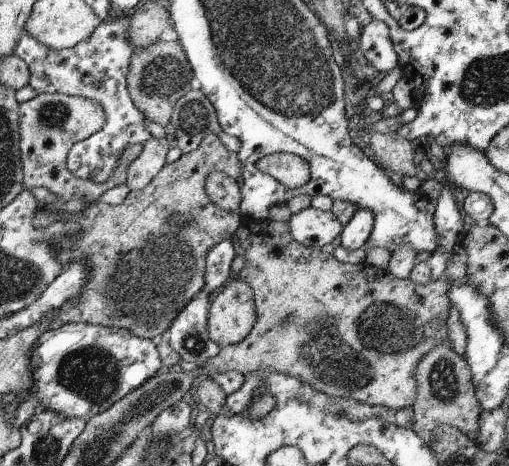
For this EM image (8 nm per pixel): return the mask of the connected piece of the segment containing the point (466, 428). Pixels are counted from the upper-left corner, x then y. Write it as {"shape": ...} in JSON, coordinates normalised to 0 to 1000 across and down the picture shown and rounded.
{"shape":[[[857,740],[817,779],[817,861],[809,876],[813,929],[845,957],[853,921],[868,910],[880,910],[902,921],[925,944],[939,938],[939,899],[949,878],[927,822],[927,800],[914,764],[896,760],[880,740]]]}

